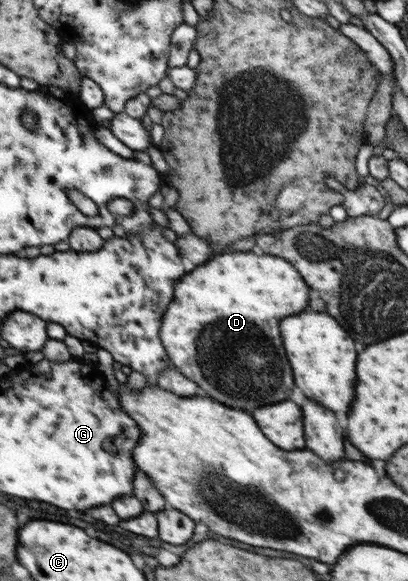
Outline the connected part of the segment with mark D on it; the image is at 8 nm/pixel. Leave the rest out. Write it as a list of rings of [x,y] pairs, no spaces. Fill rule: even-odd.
[[[223,253],[217,255],[213,259],[209,259],[203,265],[197,265],[193,269],[193,273],[183,275],[183,279],[179,279],[179,285],[175,285],[175,301],[169,303],[167,313],[163,315],[163,325],[159,327],[159,337],[163,339],[163,349],[166,350],[167,357],[170,358],[173,366],[179,370],[187,379],[193,380],[198,387],[201,387],[211,399],[215,401],[223,401],[223,405],[231,407],[231,409],[243,409],[243,411],[253,411],[257,407],[265,407],[265,405],[273,405],[277,401],[289,399],[291,397],[291,369],[289,363],[285,359],[285,353],[281,349],[281,339],[279,339],[279,321],[287,315],[295,315],[299,311],[305,309],[307,305],[307,287],[302,279],[302,275],[297,275],[298,270],[295,271],[287,261],[279,259],[279,257],[271,257],[271,255],[255,255],[255,253]]]

